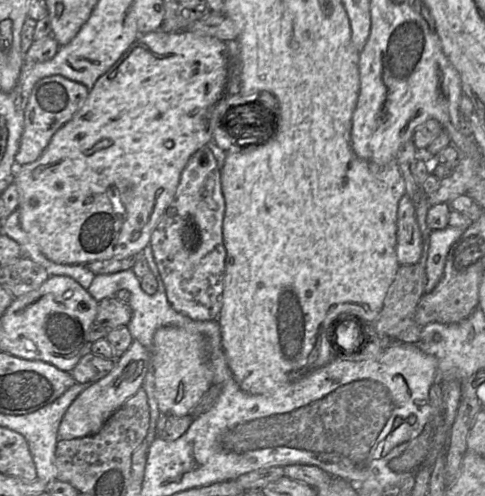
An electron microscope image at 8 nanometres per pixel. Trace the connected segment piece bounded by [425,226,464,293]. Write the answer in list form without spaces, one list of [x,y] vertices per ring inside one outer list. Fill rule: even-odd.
[[[450,227],[433,230],[426,239],[425,269],[427,283],[425,292],[428,293],[440,281],[446,262],[447,254],[454,242],[464,231],[457,227]]]

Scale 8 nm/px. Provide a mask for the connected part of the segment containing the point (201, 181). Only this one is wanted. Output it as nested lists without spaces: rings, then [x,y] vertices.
[[[209,147],[198,149],[183,169],[174,198],[150,239],[170,305],[196,321],[217,320],[222,306],[226,250],[220,175],[221,169]]]

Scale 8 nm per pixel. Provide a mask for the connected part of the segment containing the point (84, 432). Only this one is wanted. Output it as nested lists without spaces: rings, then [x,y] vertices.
[[[133,340],[129,349],[114,360],[113,369],[102,379],[94,382],[74,400],[65,413],[59,429],[59,440],[70,440],[96,434],[104,423],[131,396],[142,388],[151,354],[141,343]]]

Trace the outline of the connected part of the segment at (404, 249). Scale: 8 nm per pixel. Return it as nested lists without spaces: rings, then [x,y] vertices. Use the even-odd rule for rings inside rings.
[[[404,195],[398,204],[396,255],[400,265],[412,265],[421,260],[425,239],[420,231],[415,206]]]

